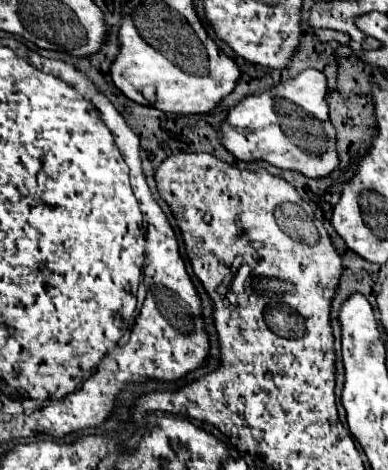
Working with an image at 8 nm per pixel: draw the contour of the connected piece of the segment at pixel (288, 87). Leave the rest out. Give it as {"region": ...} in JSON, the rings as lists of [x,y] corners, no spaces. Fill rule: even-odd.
{"region":[[[308,68],[302,76],[286,80],[258,96],[246,96],[220,128],[224,148],[238,160],[264,160],[282,170],[294,170],[306,178],[324,178],[338,168],[336,130],[328,116],[328,84],[320,70]]]}

